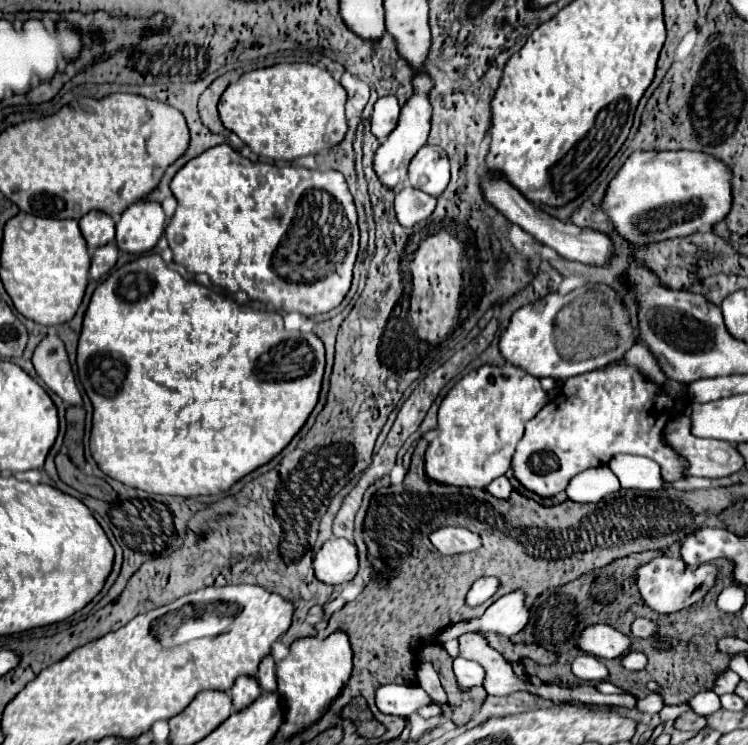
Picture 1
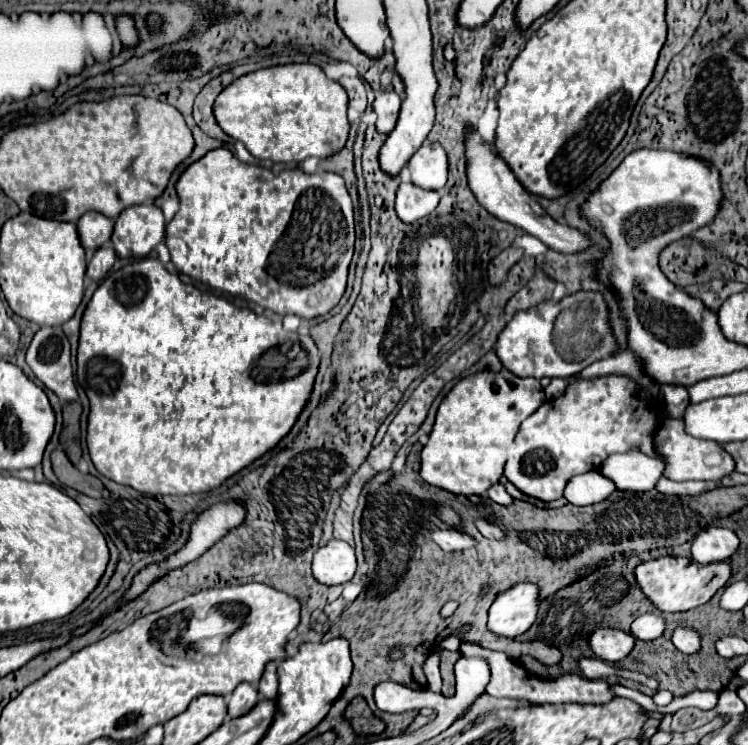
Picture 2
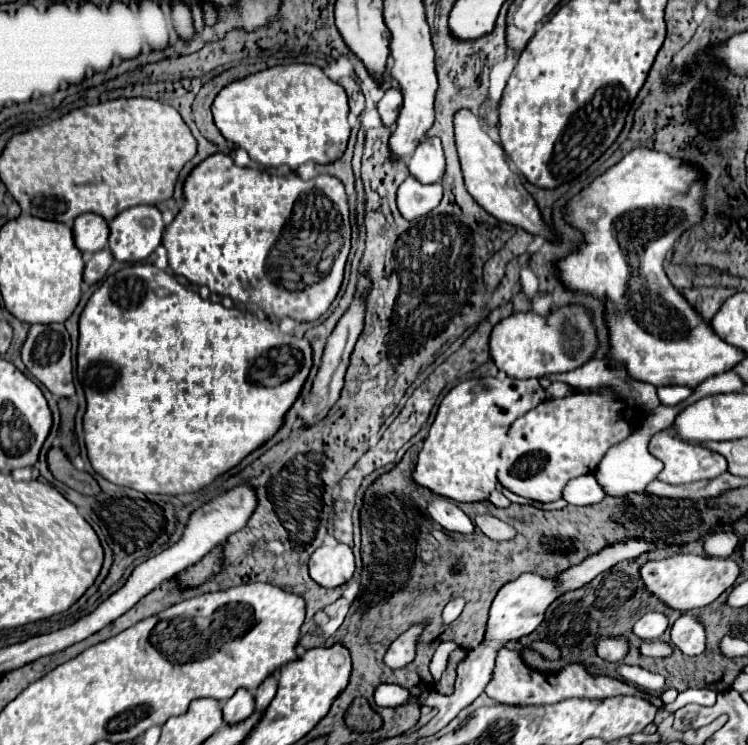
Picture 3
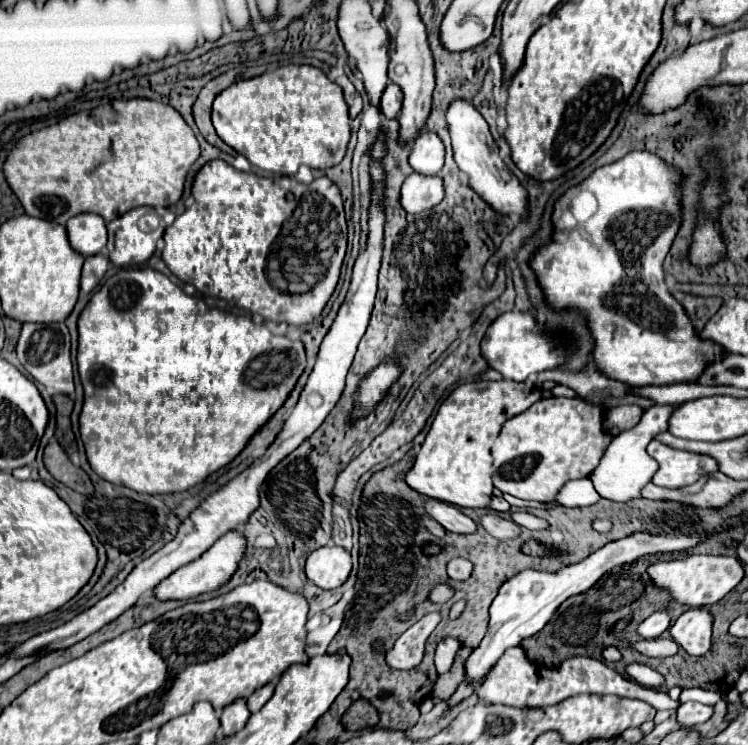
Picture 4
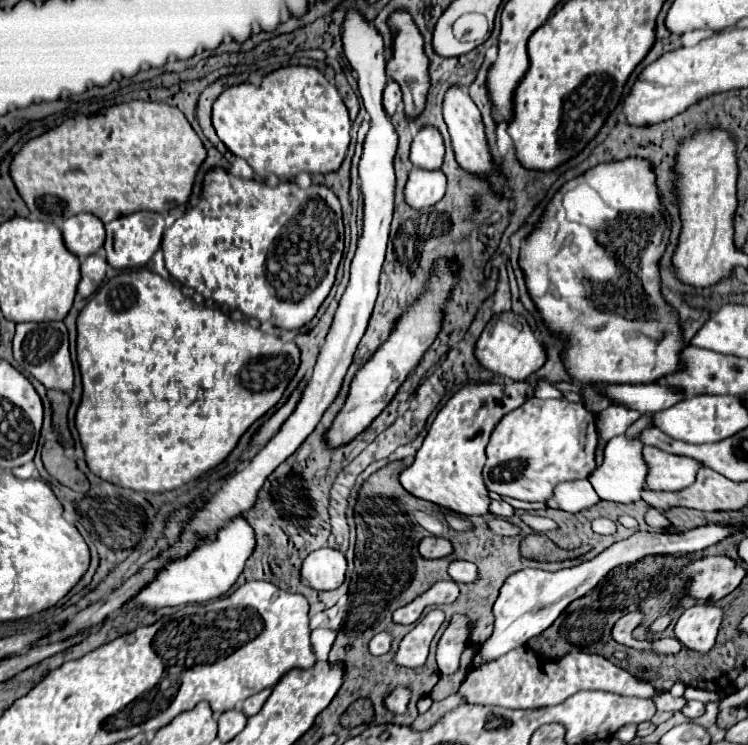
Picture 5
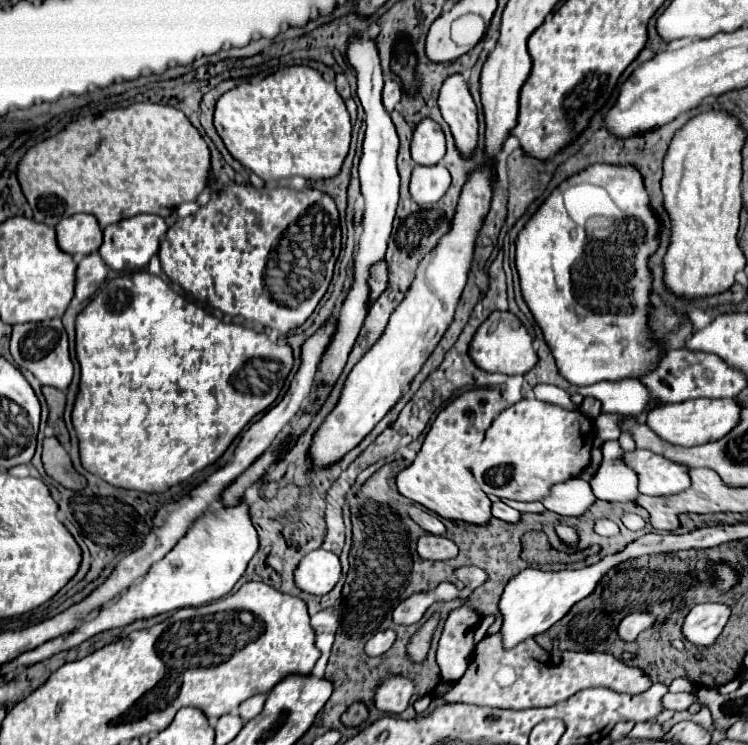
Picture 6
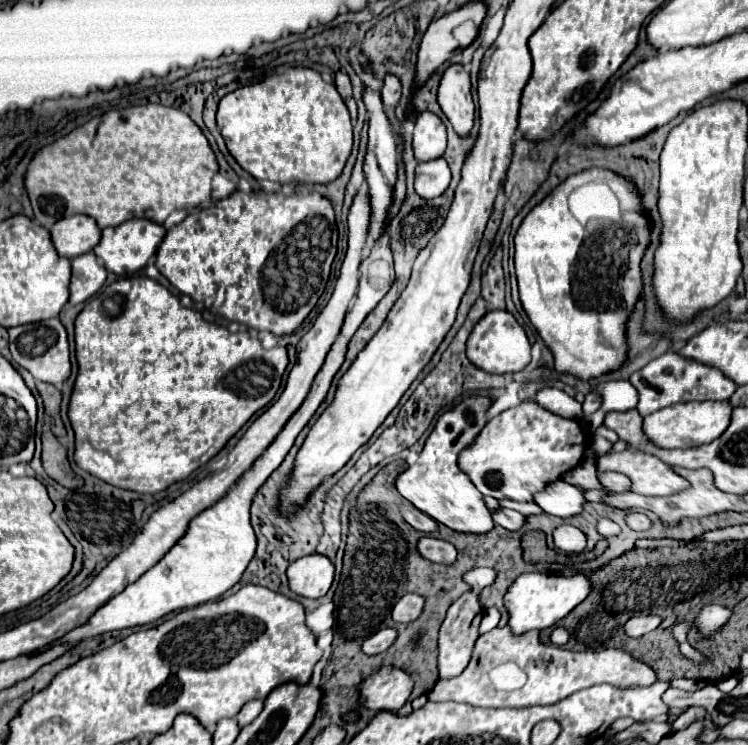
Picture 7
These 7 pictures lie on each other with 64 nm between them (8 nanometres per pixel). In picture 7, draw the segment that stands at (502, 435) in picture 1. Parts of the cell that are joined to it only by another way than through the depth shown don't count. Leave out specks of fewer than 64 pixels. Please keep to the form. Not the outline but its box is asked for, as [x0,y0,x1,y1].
[396,396,494,534]

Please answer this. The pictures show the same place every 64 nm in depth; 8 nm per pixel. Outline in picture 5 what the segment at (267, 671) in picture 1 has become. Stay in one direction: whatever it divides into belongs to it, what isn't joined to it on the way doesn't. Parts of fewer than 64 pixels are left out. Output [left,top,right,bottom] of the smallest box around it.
[242,688,272,716]

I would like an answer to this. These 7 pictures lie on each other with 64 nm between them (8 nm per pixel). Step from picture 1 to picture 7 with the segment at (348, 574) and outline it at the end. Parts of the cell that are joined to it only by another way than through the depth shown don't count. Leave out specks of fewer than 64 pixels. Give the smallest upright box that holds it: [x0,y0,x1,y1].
[288,554,334,598]

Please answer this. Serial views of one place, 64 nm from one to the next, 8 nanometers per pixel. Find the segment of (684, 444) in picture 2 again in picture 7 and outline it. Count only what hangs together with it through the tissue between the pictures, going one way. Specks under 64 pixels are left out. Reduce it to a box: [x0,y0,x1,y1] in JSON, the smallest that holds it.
[596,450,688,496]

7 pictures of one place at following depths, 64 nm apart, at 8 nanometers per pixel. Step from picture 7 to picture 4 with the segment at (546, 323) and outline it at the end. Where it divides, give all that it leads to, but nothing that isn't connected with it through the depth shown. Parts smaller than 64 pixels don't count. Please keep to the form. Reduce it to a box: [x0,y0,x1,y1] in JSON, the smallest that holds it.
[532,150,728,386]

